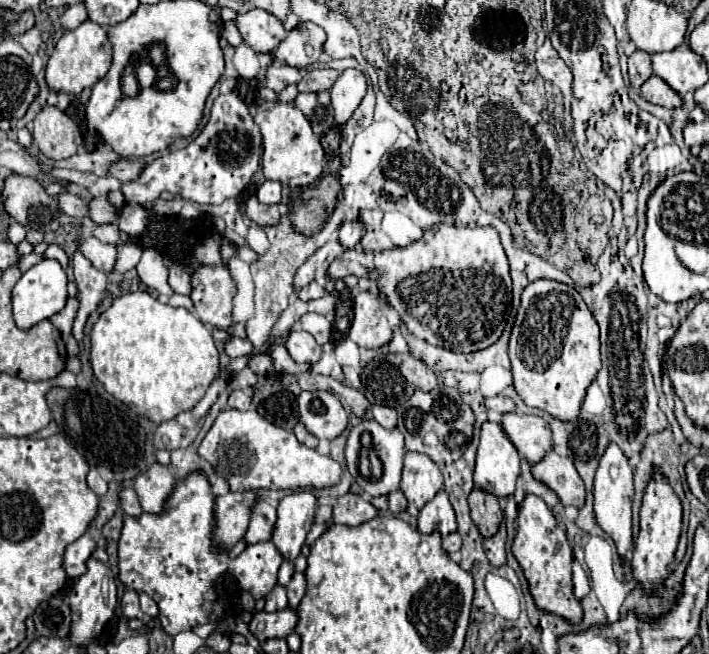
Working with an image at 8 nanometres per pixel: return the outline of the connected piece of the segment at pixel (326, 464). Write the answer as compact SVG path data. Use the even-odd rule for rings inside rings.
M225 409L215 419L213 427L205 435L205 439L199 445L199 455L207 459L215 471L227 479L231 485L231 491L247 491L247 489L297 489L297 487L315 487L323 489L329 485L335 485L341 477L341 465L333 461L327 455L319 455L315 449L309 449L307 445L299 443L293 431L285 431L283 427L277 427L269 421L265 421L255 409L249 411L237 411L237 409Z

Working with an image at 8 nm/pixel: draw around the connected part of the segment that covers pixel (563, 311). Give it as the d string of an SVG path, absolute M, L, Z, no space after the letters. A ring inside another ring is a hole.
M549 279L529 283L511 331L509 359L513 387L525 405L543 409L559 421L577 421L587 387L601 369L599 325L581 295Z

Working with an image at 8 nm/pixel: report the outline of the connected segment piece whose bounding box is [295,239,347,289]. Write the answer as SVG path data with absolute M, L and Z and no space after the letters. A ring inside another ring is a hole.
M331 239L329 243L325 243L323 247L319 247L297 271L295 275L295 289L301 289L303 285L309 285L311 281L323 281L325 269L329 265L329 261L333 261L335 257L339 257L343 251L347 251L337 239Z

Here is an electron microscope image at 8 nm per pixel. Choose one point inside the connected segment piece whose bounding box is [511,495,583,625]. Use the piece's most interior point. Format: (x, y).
(541, 548)

